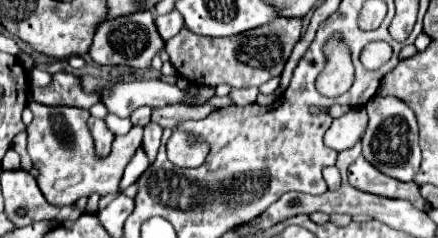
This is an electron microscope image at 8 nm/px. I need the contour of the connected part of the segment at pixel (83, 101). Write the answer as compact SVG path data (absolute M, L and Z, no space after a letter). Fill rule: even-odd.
M59 72L53 76L53 84L39 88L31 88L31 100L45 104L45 106L77 106L77 108L89 108L89 104L101 101L99 94L87 94L79 86L79 78L73 74Z

